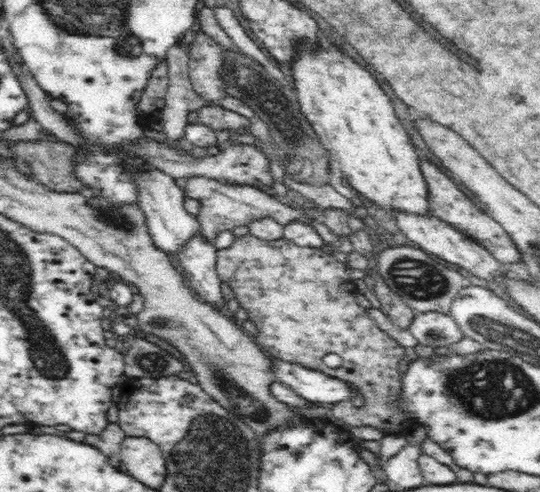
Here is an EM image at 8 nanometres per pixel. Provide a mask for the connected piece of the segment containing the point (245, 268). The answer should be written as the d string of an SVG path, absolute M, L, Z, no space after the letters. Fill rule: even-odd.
M251 234L235 236L233 244L229 248L221 248L217 252L217 264L215 270L219 274L221 284L229 284L233 298L237 300L239 308L243 308L253 324L259 328L257 340L259 348L269 350L271 356L283 360L283 362L299 362L301 366L309 370L325 372L327 376L335 376L337 380L353 386L353 390L361 390L361 396L365 398L365 406L357 408L349 400L333 404L331 412L333 418L341 420L349 426L375 426L383 430L385 434L407 434L409 428L415 426L415 422L409 420L409 416L403 416L397 410L397 402L403 384L403 376L399 376L399 360L405 358L405 348L399 346L395 340L391 340L385 332L377 328L377 324L369 318L369 308L363 304L363 300L357 294L355 280L349 278L349 268L335 260L327 250L323 248L303 248L295 244L293 240L279 238L279 240L261 240ZM337 354L343 362L339 368L329 368L323 362L323 356Z

